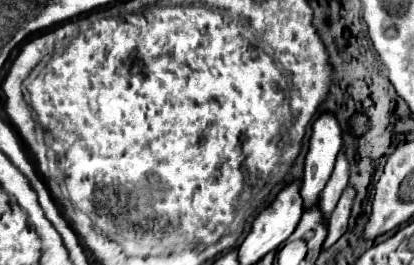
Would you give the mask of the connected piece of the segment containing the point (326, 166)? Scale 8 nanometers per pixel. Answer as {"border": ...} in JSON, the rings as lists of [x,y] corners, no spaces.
{"border":[[[323,112],[313,122],[313,132],[309,138],[309,152],[305,158],[301,196],[305,208],[319,200],[319,194],[333,172],[337,152],[341,150],[341,126],[333,112]]]}

